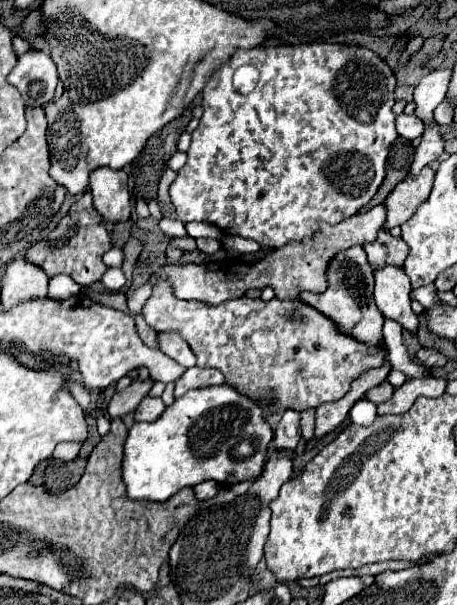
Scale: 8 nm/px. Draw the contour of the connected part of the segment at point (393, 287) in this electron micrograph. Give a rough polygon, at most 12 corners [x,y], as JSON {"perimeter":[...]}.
{"perimeter":[[402,268],[374,272],[374,302],[384,318],[416,336],[410,278]]}

